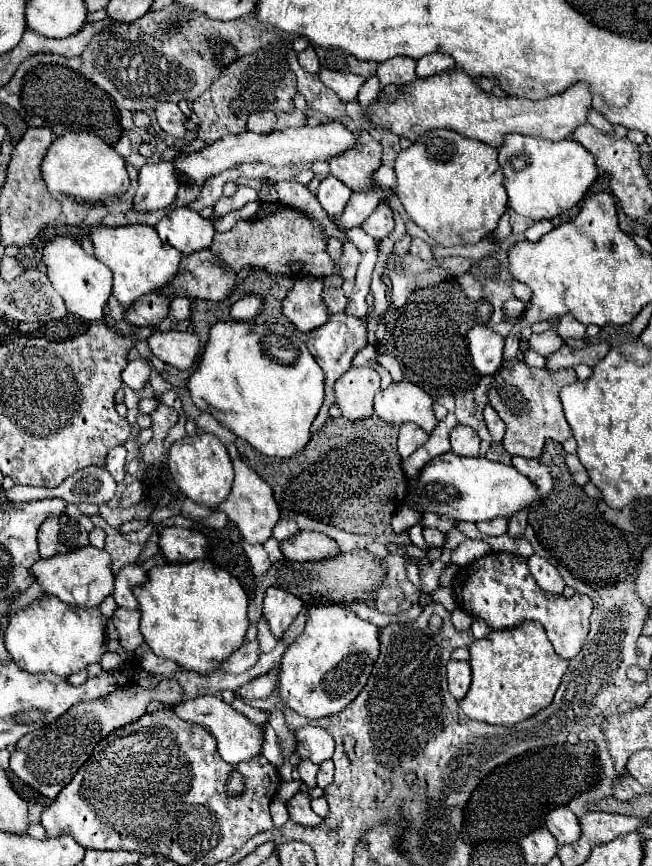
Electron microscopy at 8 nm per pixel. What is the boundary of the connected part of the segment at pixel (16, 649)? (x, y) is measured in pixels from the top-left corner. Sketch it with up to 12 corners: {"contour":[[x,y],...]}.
{"contour":[[42,595],[8,617],[4,645],[28,673],[98,663],[106,617]]}

